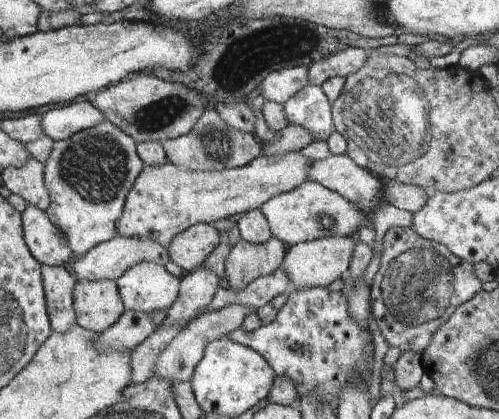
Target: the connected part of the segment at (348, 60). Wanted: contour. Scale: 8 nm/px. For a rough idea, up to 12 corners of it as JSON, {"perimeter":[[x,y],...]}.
{"perimeter":[[349,47],[310,66],[309,85],[355,74],[370,51]]}

